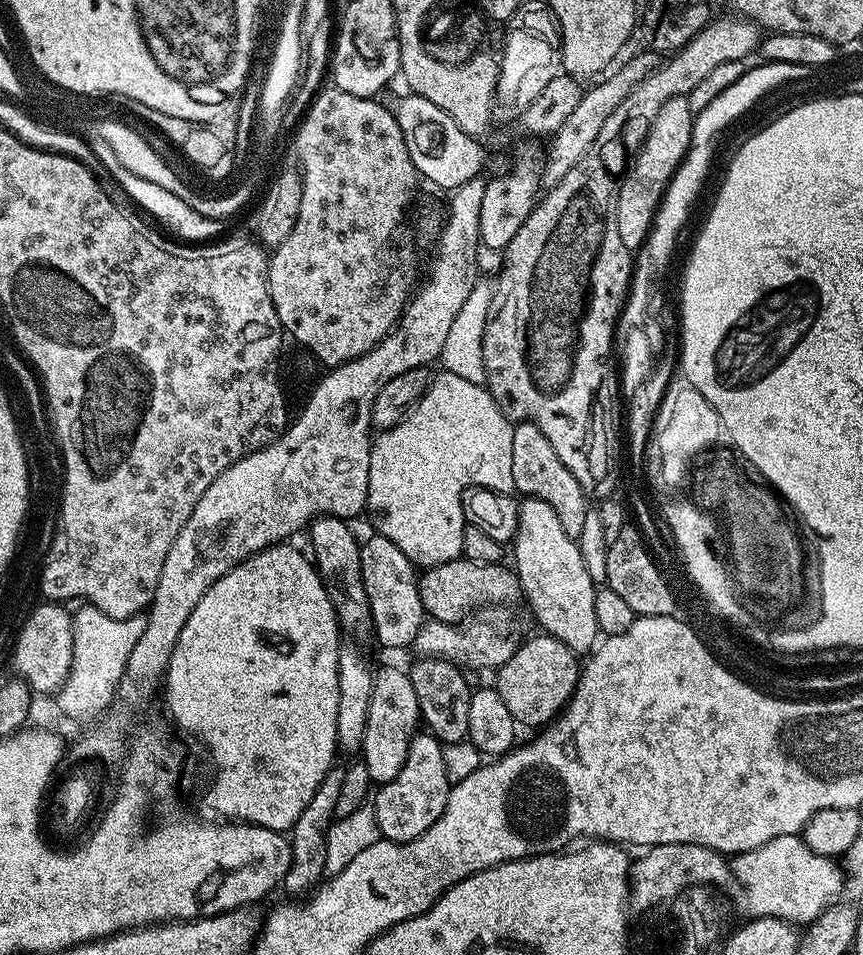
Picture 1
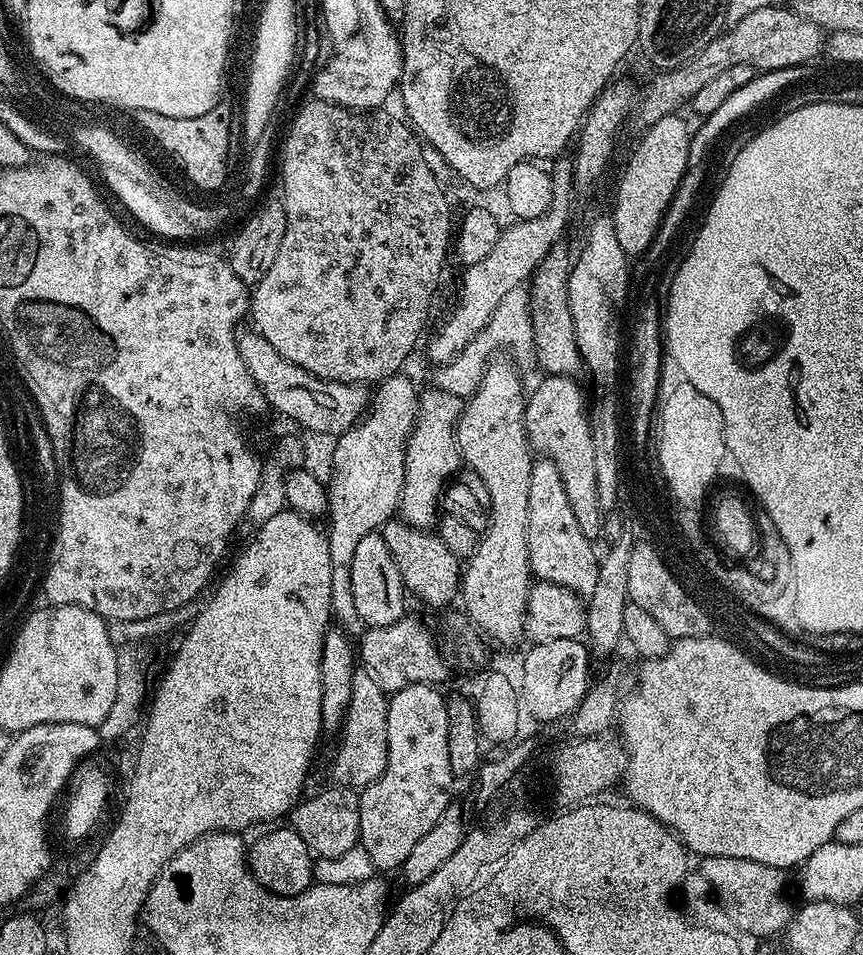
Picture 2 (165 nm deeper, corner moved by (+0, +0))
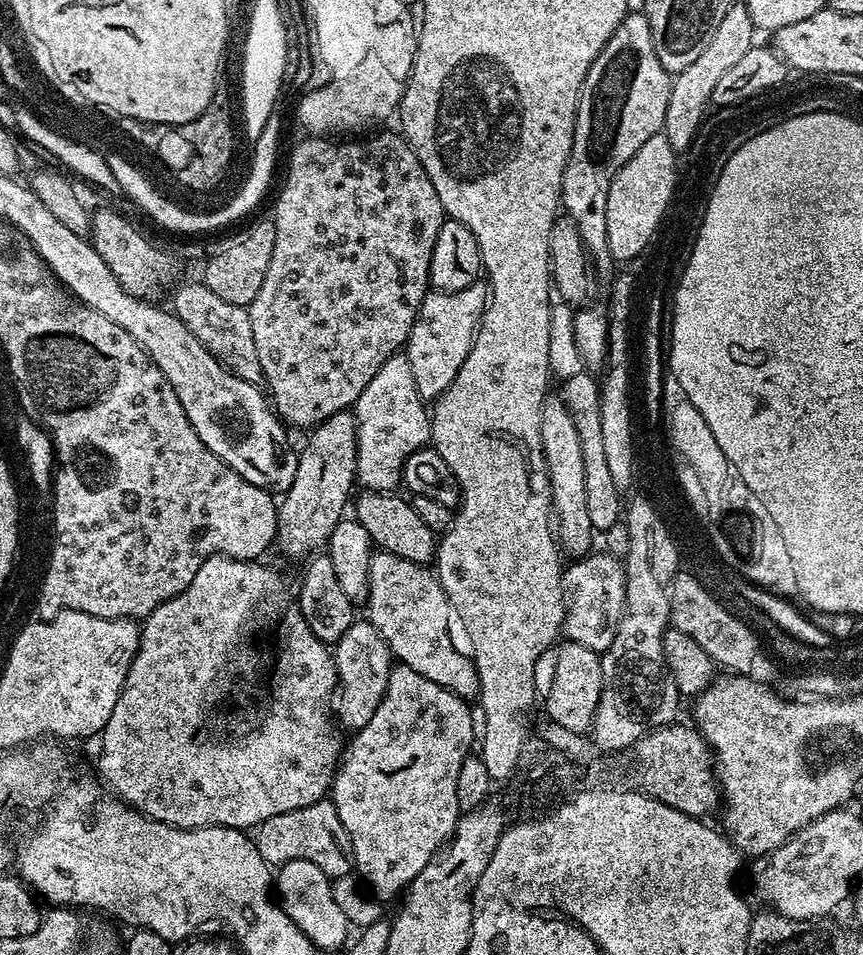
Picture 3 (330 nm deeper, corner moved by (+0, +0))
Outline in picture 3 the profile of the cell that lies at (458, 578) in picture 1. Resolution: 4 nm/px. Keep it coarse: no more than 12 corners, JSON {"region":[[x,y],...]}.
{"region":[[364,490],[354,519],[379,551],[425,566],[437,533],[395,491]]}

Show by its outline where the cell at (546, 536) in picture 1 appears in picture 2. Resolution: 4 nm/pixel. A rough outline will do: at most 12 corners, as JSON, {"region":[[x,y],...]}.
{"region":[[530,470],[528,565],[586,598],[601,557],[582,534],[562,474]]}

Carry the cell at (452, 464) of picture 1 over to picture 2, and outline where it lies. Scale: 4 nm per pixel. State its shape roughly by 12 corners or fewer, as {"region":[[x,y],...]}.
{"region":[[419,393],[398,512],[437,523],[446,485],[462,468],[462,400]]}

